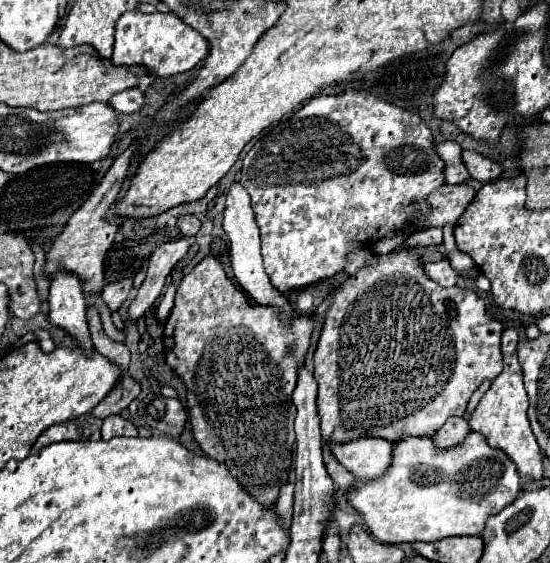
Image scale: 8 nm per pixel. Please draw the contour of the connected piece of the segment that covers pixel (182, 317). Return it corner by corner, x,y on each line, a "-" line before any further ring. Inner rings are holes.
206,256
182,278
174,308
164,324
166,362
186,384
188,412
196,442
210,458
226,464
240,486
264,508
276,504
280,488
288,482
292,446
296,440
296,408
290,398
298,380
298,364
304,360
310,344
312,328
312,318
294,314
294,320
284,324
272,308
250,302
248,296
226,276
224,266
214,256

